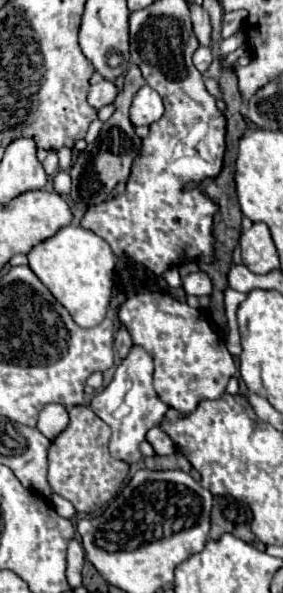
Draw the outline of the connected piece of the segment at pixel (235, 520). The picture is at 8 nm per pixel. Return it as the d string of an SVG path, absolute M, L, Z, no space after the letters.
M224 495L214 497L212 531L210 531L212 539L218 539L224 533L232 533L234 537L246 543L254 543L256 537L250 531L250 523L252 523L252 515L244 503L238 503L236 499Z

